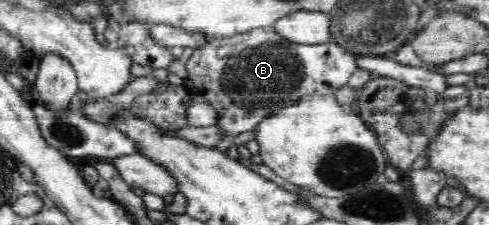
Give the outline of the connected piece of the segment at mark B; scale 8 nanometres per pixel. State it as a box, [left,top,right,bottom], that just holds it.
[186,27,359,196]

